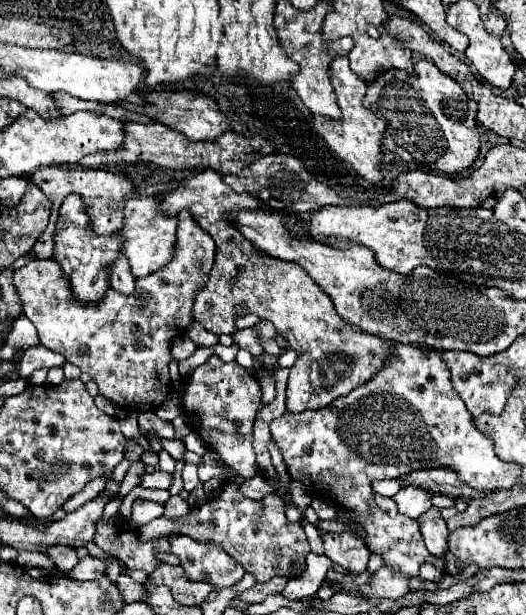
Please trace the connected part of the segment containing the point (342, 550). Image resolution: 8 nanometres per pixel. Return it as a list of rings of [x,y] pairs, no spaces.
[[[322,532],[322,540],[324,540],[326,556],[334,564],[346,568],[352,576],[358,576],[366,570],[370,552],[364,546],[364,542],[356,538],[352,532],[344,532],[344,534]]]

